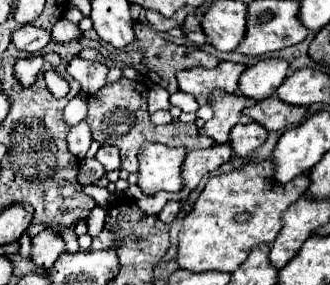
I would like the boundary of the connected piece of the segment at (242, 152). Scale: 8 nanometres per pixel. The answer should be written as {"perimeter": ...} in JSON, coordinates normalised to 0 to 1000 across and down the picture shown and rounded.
{"perimeter":[[[782,432],[715,439],[697,460],[697,516],[721,551],[752,551],[764,530],[776,530],[806,495],[806,474],[812,460]]]}

